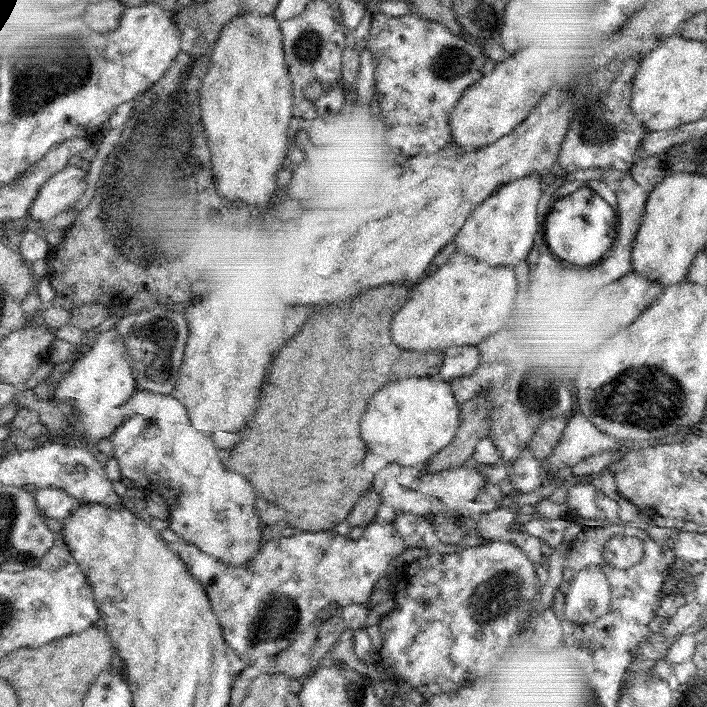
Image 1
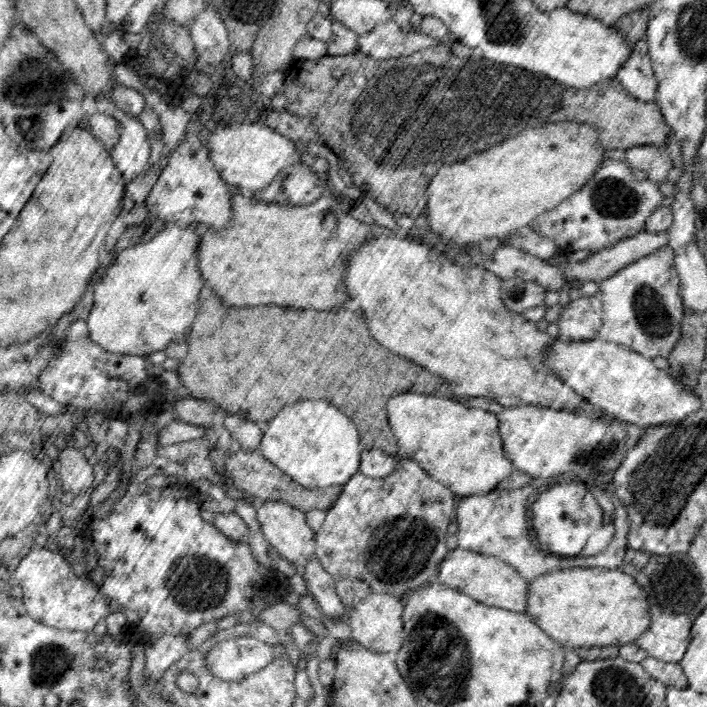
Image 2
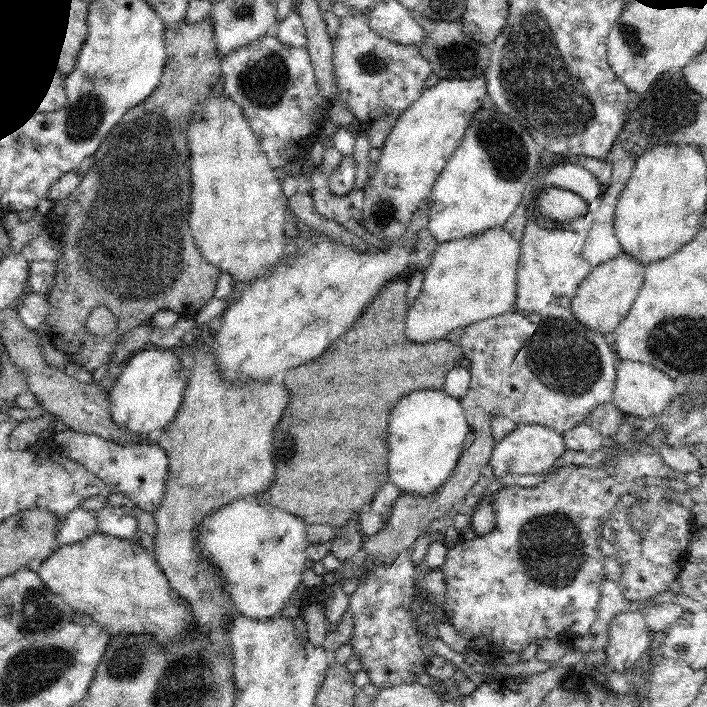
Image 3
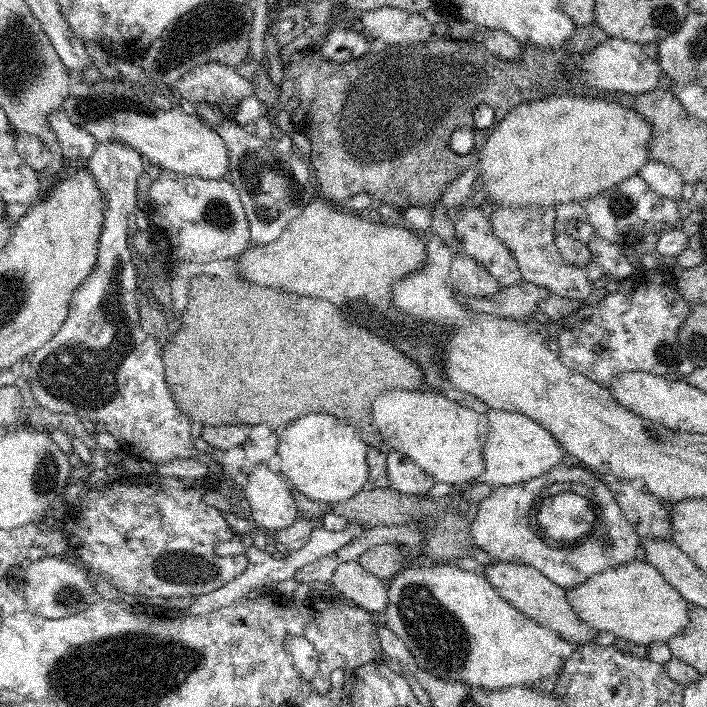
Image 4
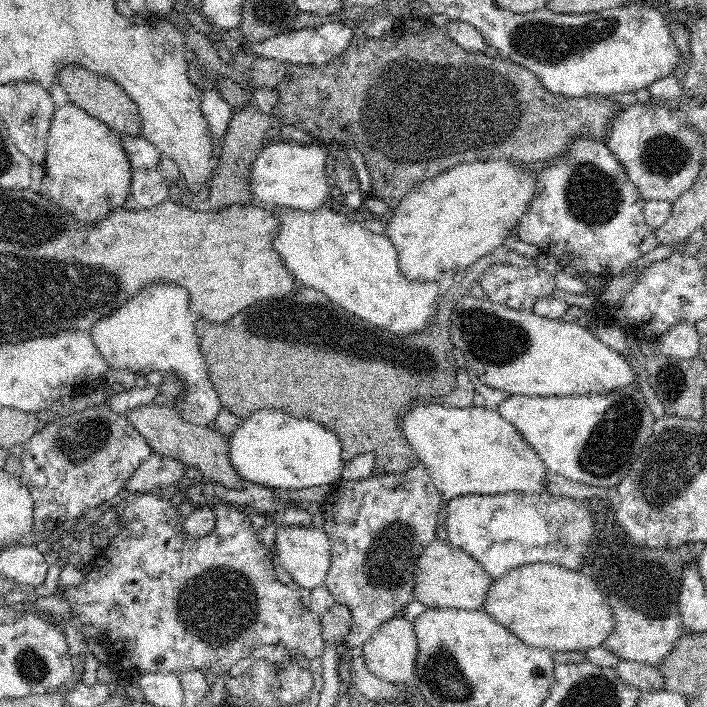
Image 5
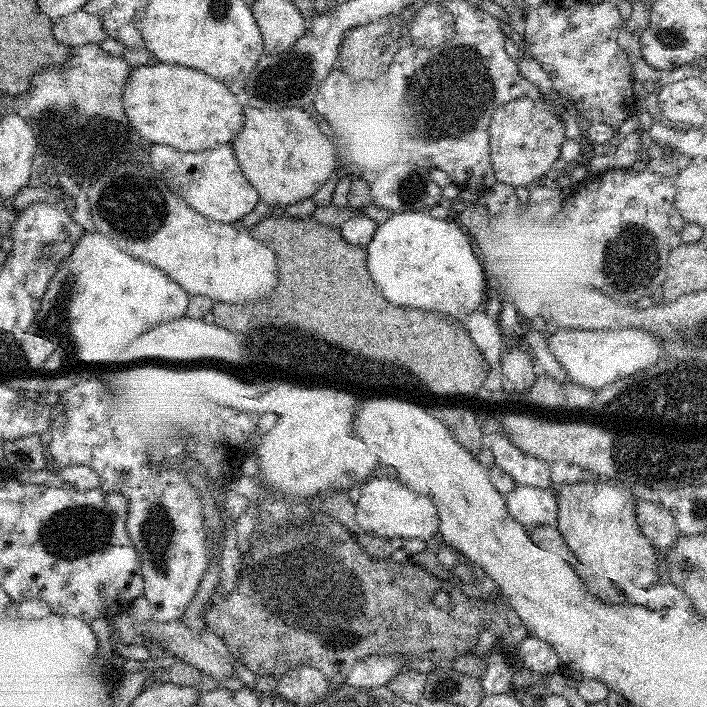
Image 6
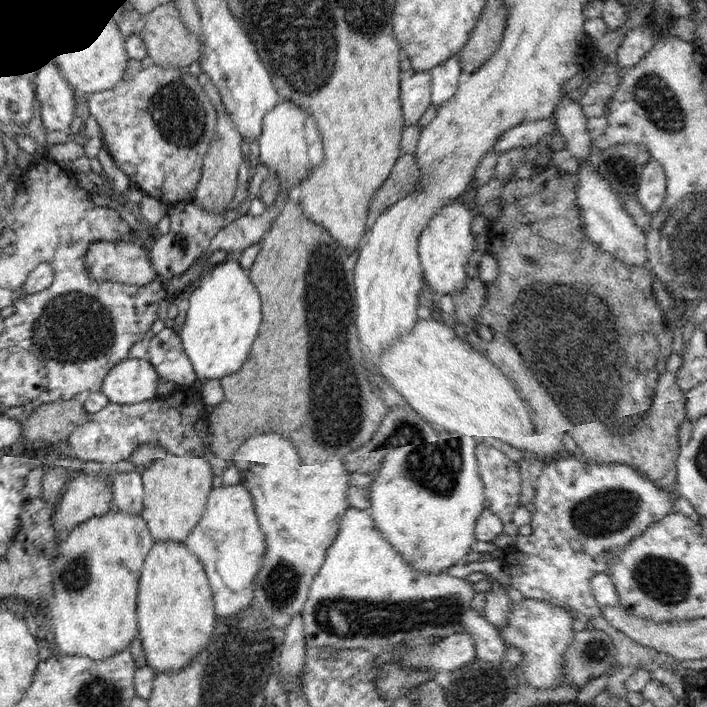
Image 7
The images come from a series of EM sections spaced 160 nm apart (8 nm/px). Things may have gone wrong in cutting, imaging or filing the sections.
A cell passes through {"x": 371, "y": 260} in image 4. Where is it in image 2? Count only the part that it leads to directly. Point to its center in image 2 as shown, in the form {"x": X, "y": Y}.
{"x": 270, "y": 254}

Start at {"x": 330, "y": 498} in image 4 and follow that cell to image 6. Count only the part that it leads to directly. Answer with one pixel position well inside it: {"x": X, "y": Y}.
{"x": 423, "y": 260}

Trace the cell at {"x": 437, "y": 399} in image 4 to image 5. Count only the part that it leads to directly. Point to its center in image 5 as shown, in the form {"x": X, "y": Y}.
{"x": 469, "y": 451}

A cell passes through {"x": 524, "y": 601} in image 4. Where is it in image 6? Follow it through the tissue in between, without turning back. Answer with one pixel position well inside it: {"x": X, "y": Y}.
{"x": 287, "y": 158}

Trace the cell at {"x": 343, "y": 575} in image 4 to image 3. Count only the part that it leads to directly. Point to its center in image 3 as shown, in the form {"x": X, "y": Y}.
{"x": 640, "y": 389}

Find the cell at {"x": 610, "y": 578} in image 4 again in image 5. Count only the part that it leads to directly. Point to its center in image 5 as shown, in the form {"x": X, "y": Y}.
{"x": 546, "y": 606}

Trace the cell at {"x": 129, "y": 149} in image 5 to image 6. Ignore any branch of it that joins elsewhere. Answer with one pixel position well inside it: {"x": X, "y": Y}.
{"x": 527, "y": 504}

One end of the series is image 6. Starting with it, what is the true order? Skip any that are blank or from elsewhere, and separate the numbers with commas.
6, 7, 5, 3, 2, 1, 4

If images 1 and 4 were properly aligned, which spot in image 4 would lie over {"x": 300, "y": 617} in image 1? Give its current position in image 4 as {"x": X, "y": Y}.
{"x": 84, "y": 410}

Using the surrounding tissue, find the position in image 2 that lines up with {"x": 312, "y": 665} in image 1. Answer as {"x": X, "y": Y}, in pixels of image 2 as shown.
{"x": 50, "y": 435}

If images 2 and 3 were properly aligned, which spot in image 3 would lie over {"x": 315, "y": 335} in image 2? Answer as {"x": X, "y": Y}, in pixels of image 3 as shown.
{"x": 319, "y": 396}

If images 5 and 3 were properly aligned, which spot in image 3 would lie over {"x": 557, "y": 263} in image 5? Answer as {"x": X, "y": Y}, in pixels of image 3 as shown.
{"x": 314, "y": 143}

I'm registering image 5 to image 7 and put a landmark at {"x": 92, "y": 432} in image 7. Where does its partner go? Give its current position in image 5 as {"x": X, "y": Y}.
{"x": 353, "y": 616}

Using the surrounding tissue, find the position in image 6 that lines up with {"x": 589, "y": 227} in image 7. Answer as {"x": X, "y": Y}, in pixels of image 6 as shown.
{"x": 404, "y": 644}

